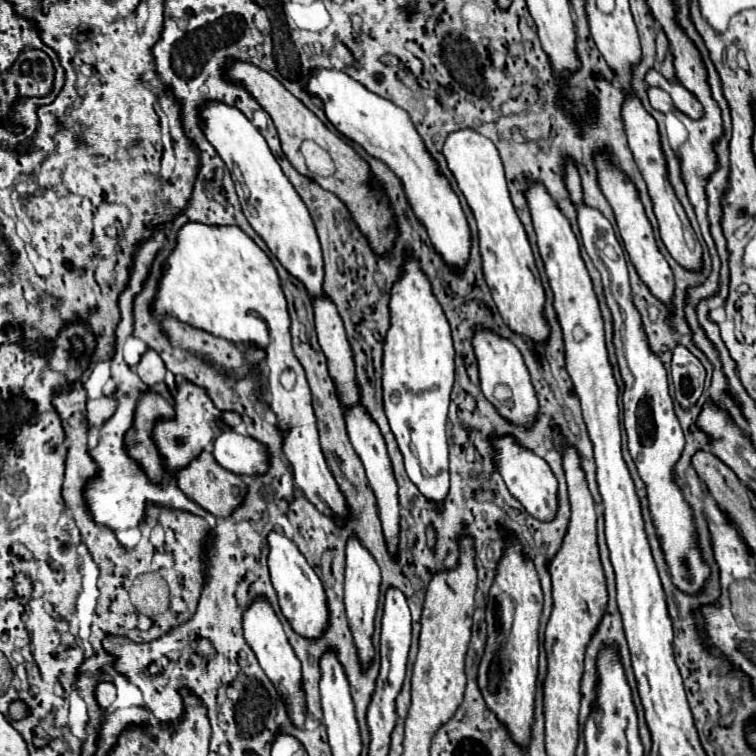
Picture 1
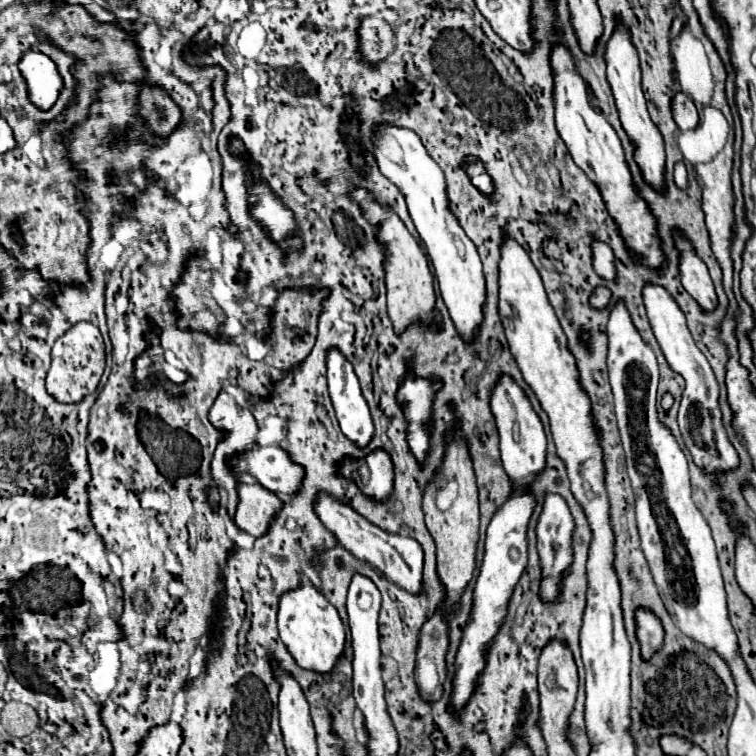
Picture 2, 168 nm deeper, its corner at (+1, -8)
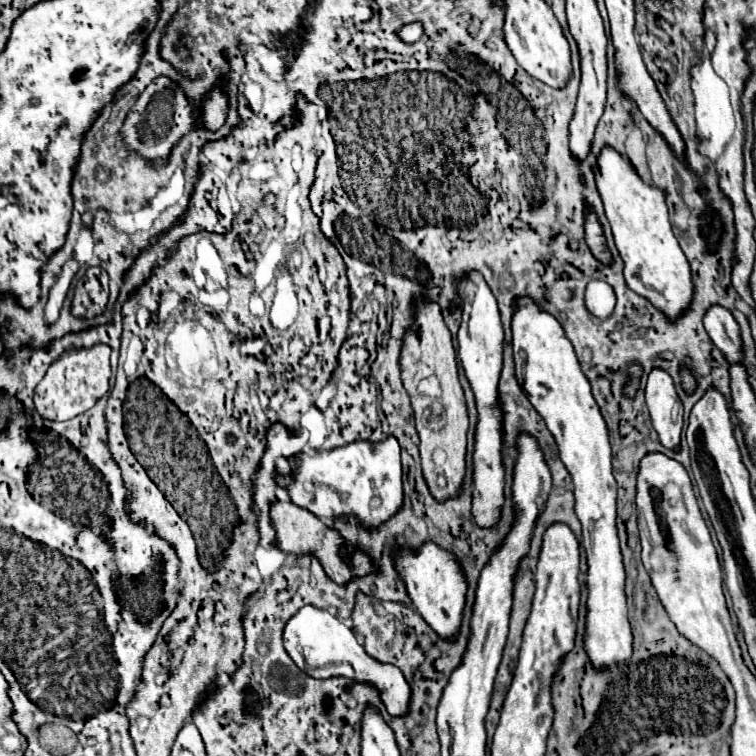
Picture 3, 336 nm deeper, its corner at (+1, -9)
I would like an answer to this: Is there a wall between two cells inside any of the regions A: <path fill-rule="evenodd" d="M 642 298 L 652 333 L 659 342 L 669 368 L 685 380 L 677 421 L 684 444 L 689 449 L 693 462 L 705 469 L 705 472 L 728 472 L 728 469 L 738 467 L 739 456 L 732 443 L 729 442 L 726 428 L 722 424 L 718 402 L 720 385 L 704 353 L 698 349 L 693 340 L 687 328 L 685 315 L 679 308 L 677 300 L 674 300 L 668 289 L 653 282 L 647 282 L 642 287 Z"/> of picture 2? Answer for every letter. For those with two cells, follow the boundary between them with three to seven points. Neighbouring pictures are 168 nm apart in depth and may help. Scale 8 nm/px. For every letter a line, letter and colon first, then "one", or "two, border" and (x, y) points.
A: one

